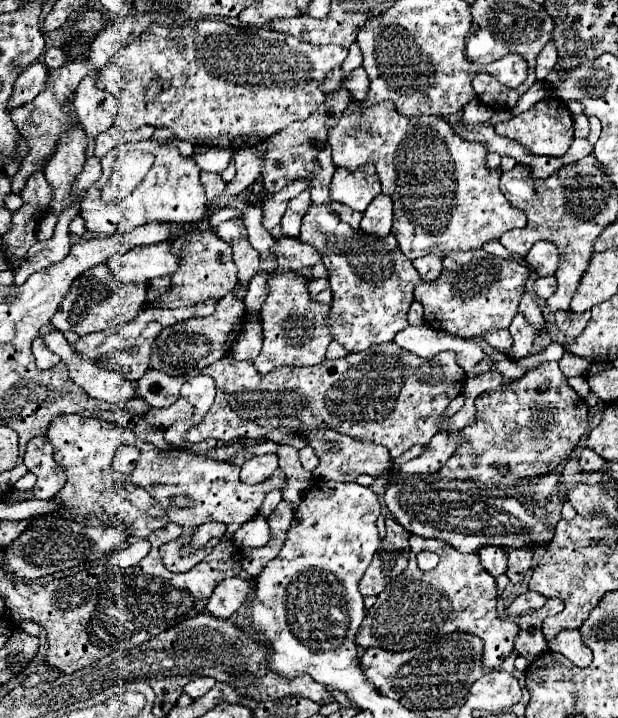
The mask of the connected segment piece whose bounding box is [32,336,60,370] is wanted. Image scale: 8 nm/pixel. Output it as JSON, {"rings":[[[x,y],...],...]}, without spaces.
{"rings":[[[36,336],[36,340],[32,342],[32,352],[36,356],[36,366],[46,370],[46,368],[52,368],[60,362],[60,358],[44,344],[44,340],[40,340],[40,336]]]}

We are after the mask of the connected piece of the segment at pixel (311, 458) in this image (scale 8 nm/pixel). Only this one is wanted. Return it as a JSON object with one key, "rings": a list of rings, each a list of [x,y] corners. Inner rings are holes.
{"rings":[[[304,446],[300,450],[300,462],[302,462],[302,468],[312,472],[316,468],[316,464],[318,464],[318,456],[316,456],[316,452],[312,452],[310,446]]]}

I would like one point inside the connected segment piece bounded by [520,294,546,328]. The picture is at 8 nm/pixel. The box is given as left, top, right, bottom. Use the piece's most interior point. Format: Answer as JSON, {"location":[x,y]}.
{"location":[528,307]}

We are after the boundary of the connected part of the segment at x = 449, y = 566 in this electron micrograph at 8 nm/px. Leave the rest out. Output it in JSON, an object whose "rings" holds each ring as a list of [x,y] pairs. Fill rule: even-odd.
{"rings":[[[410,534],[408,540],[412,546],[408,568],[378,594],[376,604],[362,620],[356,644],[362,648],[378,646],[384,650],[412,650],[446,632],[468,632],[484,640],[484,668],[498,668],[514,650],[514,640],[520,628],[510,620],[498,618],[496,580],[484,572],[478,554],[462,554],[442,540],[428,540],[416,534]],[[420,550],[440,554],[440,564],[430,572],[420,570],[416,564],[416,554]]]}

